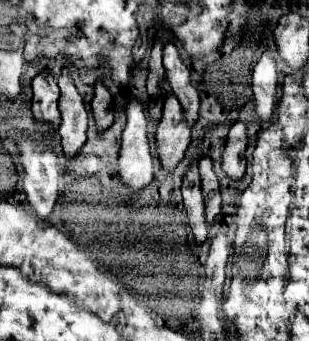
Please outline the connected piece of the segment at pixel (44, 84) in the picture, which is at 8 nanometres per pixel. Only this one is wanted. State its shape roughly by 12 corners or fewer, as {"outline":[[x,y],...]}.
{"outline":[[53,70],[33,78],[33,118],[57,128],[59,86]]}

